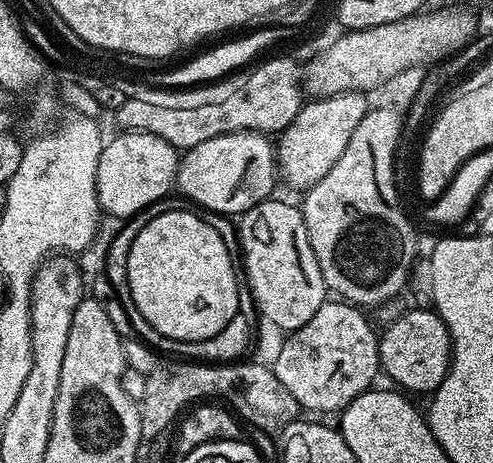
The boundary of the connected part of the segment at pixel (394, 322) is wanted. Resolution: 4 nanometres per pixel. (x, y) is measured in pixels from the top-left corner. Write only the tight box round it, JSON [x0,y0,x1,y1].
[378,309,450,393]

